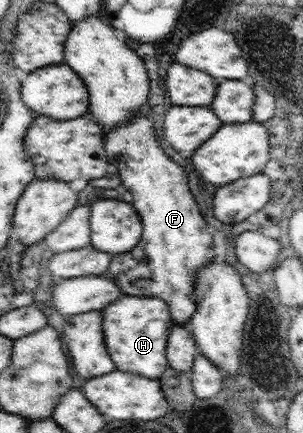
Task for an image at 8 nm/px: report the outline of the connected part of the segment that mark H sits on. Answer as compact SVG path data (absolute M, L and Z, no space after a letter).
M124 294L110 303L104 309L104 341L112 361L116 363L116 369L134 371L144 377L158 379L169 366L166 345L173 322L168 304L157 297Z

